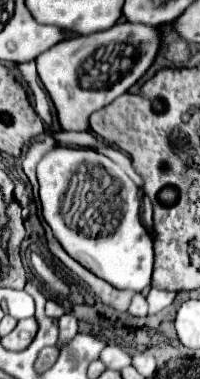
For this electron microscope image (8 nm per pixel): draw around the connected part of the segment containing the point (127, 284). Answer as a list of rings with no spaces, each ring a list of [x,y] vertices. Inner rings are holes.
[[[58,145],[48,151],[38,163],[38,183],[40,183],[40,203],[42,217],[50,225],[54,237],[64,247],[64,251],[92,271],[96,277],[108,281],[118,289],[144,291],[152,277],[152,237],[140,221],[140,197],[138,187],[132,179],[108,157],[86,147],[66,147]],[[80,169],[90,175],[86,179],[82,203],[78,217],[70,223],[62,217],[62,201],[68,191],[72,175]]]

